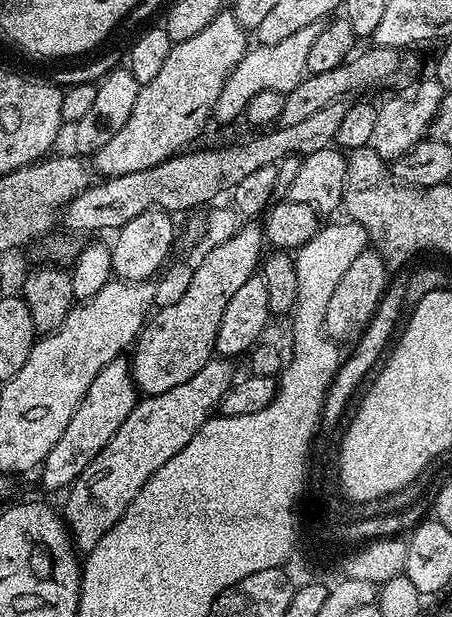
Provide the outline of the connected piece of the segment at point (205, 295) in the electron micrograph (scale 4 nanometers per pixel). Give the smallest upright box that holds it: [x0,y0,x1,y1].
[131,222,265,396]

